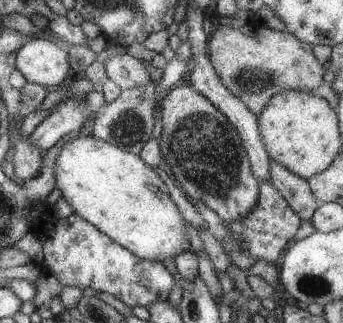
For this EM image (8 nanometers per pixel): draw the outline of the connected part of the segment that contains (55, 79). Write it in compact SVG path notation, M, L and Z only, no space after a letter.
M29 39L16 52L16 67L28 83L49 89L73 78L64 44L49 39Z

